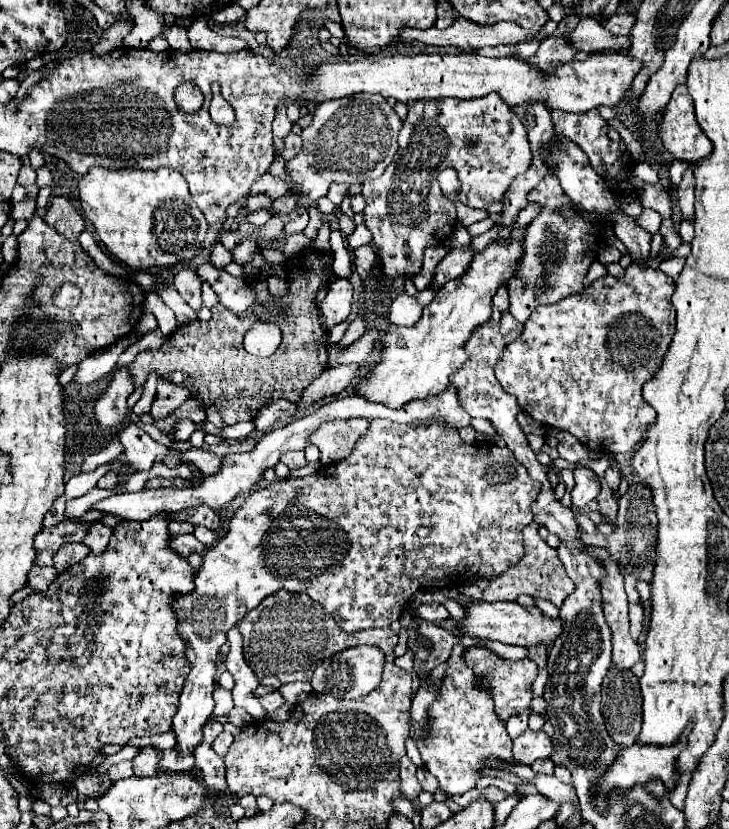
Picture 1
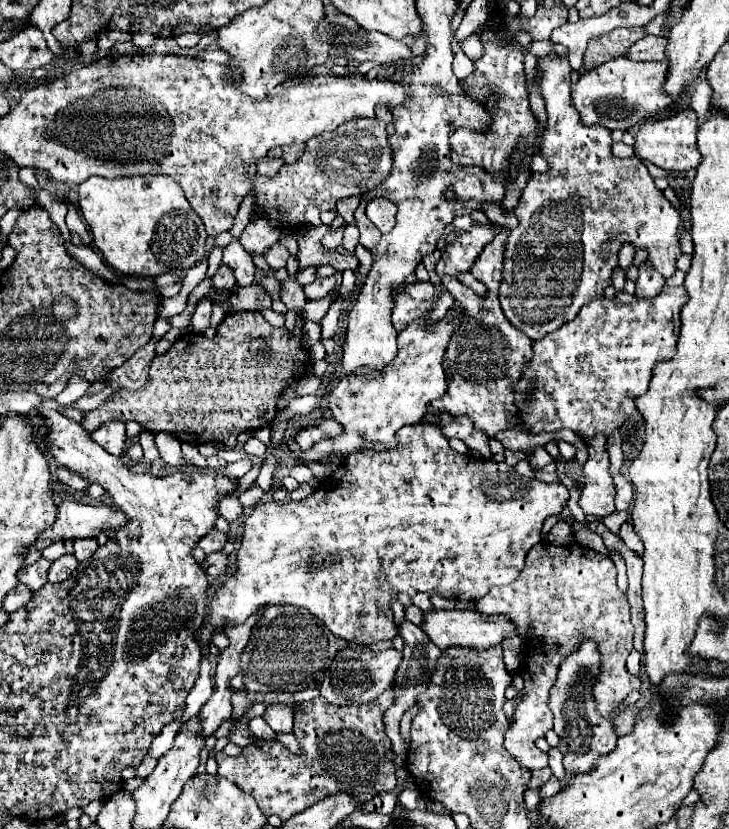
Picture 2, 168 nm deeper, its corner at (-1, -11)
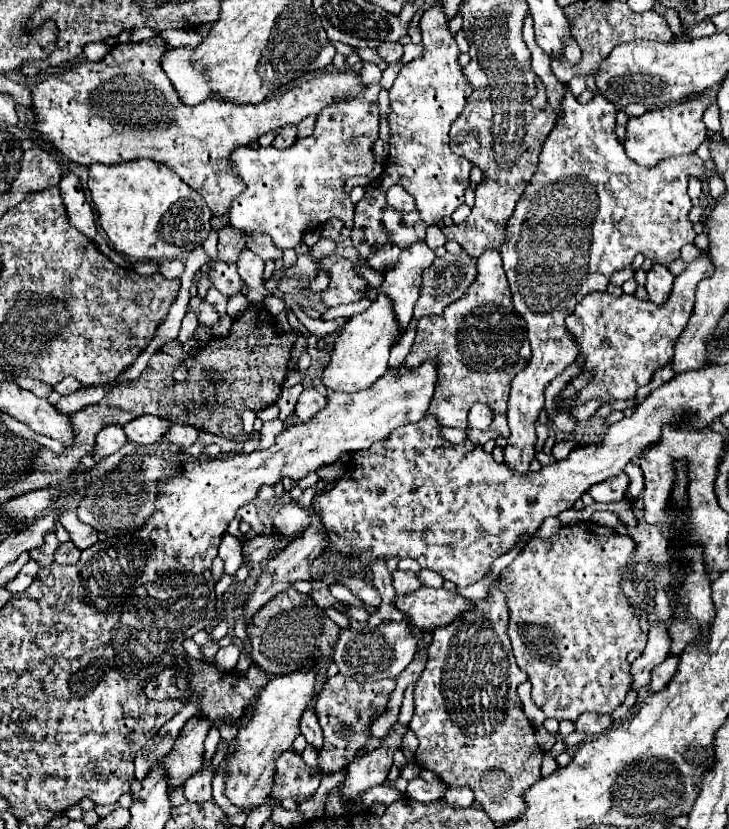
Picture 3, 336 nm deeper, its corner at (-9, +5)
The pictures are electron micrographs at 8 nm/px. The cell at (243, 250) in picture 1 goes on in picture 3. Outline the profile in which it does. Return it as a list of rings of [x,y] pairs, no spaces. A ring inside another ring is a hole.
[[[209,262],[209,280],[211,284],[225,296],[241,292],[241,276],[237,274],[235,264],[225,264],[225,262]]]

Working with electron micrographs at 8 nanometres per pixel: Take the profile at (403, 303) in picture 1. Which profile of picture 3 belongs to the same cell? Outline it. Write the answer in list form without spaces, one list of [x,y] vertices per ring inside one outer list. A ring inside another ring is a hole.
[[[447,252],[433,262],[439,264],[433,264],[423,272],[421,294],[413,310],[415,320],[443,312],[447,304],[459,300],[467,292],[469,284],[473,284],[473,278],[477,276],[477,262],[475,258],[469,258],[467,252]]]

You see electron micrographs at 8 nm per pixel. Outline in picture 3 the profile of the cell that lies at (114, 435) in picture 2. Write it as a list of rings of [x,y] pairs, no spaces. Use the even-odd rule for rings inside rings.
[[[117,424],[105,426],[97,434],[97,444],[95,444],[91,456],[93,456],[95,462],[101,462],[103,458],[107,458],[107,456],[115,454],[119,448],[123,448],[125,442],[127,442],[127,436],[125,436],[125,432],[123,432],[121,426],[117,426]]]

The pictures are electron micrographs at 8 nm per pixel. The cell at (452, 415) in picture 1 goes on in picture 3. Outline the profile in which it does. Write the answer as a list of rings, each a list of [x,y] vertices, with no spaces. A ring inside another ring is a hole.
[[[475,404],[469,410],[469,426],[471,428],[479,428],[479,430],[487,430],[489,424],[493,422],[493,410],[487,404]]]

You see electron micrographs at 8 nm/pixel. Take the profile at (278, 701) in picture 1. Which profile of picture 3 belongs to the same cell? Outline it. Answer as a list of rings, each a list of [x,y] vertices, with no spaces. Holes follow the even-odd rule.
[[[307,708],[301,716],[301,734],[305,736],[307,744],[311,744],[317,752],[321,750],[321,744],[323,744],[323,732],[321,732],[321,726],[319,726],[319,720],[313,712],[313,708]]]

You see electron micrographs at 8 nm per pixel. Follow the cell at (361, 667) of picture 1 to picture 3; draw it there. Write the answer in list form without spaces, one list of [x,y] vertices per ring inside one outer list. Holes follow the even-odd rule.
[[[383,622],[369,630],[357,628],[341,630],[341,636],[333,652],[333,660],[343,676],[349,676],[357,682],[371,682],[399,676],[411,664],[415,654],[417,654],[417,638],[413,636],[411,628],[405,622]]]

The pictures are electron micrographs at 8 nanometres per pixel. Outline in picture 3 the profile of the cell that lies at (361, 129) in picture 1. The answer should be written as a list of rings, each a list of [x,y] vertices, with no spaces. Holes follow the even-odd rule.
[[[367,84],[365,92],[353,100],[341,100],[341,104],[331,104],[321,116],[317,116],[317,124],[311,136],[295,140],[293,146],[279,150],[273,146],[267,148],[251,148],[251,146],[241,146],[235,148],[229,156],[229,166],[241,180],[245,182],[245,192],[241,192],[233,204],[229,206],[229,224],[237,230],[243,230],[245,234],[269,234],[273,238],[273,244],[281,250],[285,248],[295,248],[301,244],[301,238],[307,230],[313,230],[327,220],[341,220],[345,228],[353,228],[353,214],[355,206],[353,204],[343,204],[343,190],[347,178],[353,176],[367,176],[373,166],[373,144],[379,136],[379,106],[377,106],[377,94],[381,86]]]

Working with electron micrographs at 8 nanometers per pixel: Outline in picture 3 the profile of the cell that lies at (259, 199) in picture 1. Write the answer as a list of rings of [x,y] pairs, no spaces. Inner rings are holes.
[[[249,234],[247,236],[247,248],[253,250],[261,260],[275,262],[275,260],[283,258],[283,250],[279,250],[273,244],[271,236],[267,236],[267,234]]]

